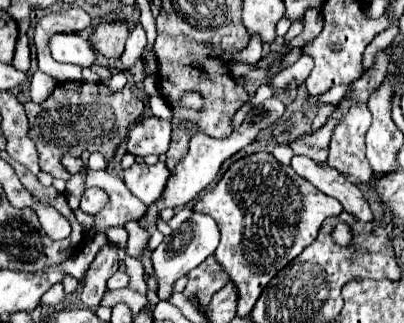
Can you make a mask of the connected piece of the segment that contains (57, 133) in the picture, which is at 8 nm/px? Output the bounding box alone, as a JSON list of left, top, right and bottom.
[25,82,143,180]

